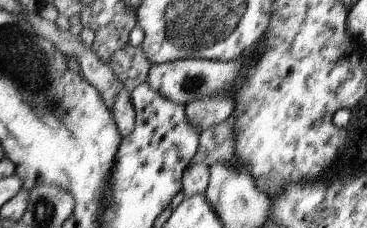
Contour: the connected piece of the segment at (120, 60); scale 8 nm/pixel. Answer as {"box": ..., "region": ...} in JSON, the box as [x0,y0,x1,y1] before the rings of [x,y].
{"box":[110,44,152,92],"region":[[[126,44],[113,53],[110,67],[117,79],[131,92],[135,87],[147,81],[152,63],[144,55],[140,45],[133,47]]]}

